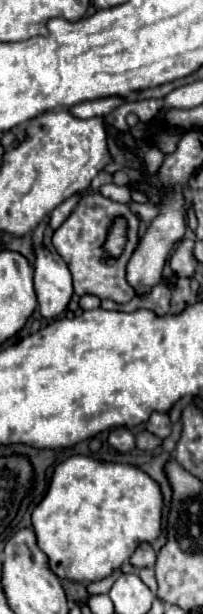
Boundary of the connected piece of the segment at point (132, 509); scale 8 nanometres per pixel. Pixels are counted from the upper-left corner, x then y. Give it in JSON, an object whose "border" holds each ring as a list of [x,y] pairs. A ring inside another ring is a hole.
{"border":[[[74,455],[54,468],[50,486],[42,502],[32,510],[32,526],[38,548],[48,556],[48,566],[58,578],[72,582],[96,582],[110,576],[142,542],[154,542],[160,536],[162,494],[156,482],[134,465],[96,460]]]}

